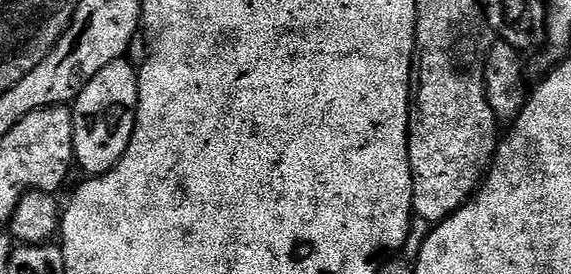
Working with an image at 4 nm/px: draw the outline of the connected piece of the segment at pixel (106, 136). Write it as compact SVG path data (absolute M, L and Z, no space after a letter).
M118 58L108 68L100 68L96 76L80 92L80 96L72 103L74 115L74 161L77 169L83 170L83 175L97 176L107 174L111 168L124 156L128 144L132 140L134 121L138 111L138 72L135 63L126 58Z

